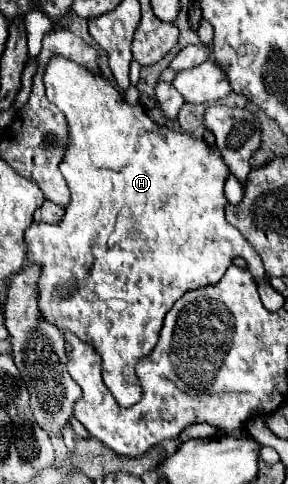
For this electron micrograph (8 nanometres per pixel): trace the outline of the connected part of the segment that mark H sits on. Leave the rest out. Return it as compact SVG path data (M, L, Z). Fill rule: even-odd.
M52 55L50 57L50 61L46 65L46 71L44 71L44 87L46 87L48 99L64 113L64 117L68 121L68 147L66 147L66 153L64 153L64 161L60 163L60 171L62 171L66 183L70 187L72 199L70 199L70 203L66 207L66 213L60 219L60 223L56 223L56 225L32 223L28 227L28 231L26 231L28 261L42 265L42 275L40 275L40 281L38 281L40 311L42 311L42 315L48 321L56 323L60 327L60 331L72 331L82 341L94 343L96 351L102 355L102 377L104 377L106 387L112 391L112 395L118 401L118 405L132 407L134 403L140 401L140 395L142 395L138 379L136 379L136 373L134 373L134 365L136 365L136 361L140 357L146 357L154 349L154 345L158 341L160 327L162 327L162 319L170 311L174 301L180 299L190 289L198 289L198 287L204 287L204 285L216 285L222 279L222 275L226 273L226 269L232 265L234 257L246 259L246 263L250 265L250 271L252 271L252 275L254 275L254 279L258 283L266 275L264 273L264 265L262 265L260 257L256 255L256 251L244 241L242 233L234 225L230 225L226 221L226 217L224 217L224 207L228 203L224 199L224 183L226 183L226 179L230 175L230 167L222 159L220 151L210 147L204 141L204 137L192 137L186 131L176 131L172 127L154 123L148 117L148 113L146 113L146 109L142 105L128 105L122 99L122 95L114 89L114 85L104 75L96 75L94 71L86 69L84 65L80 65L80 63L72 61L72 59L66 59L62 55ZM120 207L126 207L126 223L128 225L124 225L124 227L120 227L120 223L118 223ZM64 285L68 287L68 291L66 291L66 295L60 295L60 289Z

